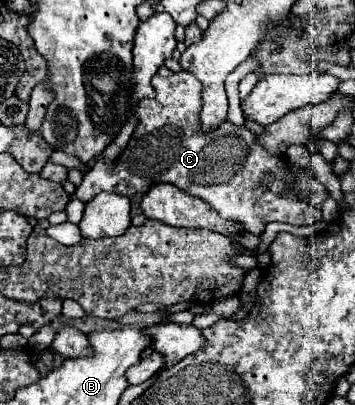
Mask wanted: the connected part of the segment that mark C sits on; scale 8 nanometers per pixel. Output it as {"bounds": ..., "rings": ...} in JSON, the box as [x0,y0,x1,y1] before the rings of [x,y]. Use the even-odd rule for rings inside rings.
{"bounds":[75,70,321,234],"rings":[[[187,70],[171,72],[163,78],[159,74],[151,80],[155,98],[143,98],[135,106],[137,128],[127,148],[113,164],[99,158],[83,176],[75,196],[89,202],[99,192],[115,192],[123,196],[145,194],[149,186],[167,182],[179,190],[205,200],[221,218],[237,220],[247,232],[261,234],[267,222],[287,222],[295,226],[315,224],[321,220],[321,210],[307,200],[297,200],[289,192],[273,194],[263,182],[267,176],[281,178],[289,186],[289,162],[275,156],[261,142],[259,136],[245,126],[223,122],[211,132],[201,130],[201,82]]]}

